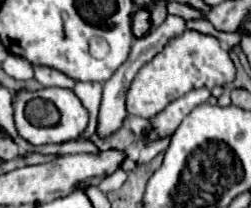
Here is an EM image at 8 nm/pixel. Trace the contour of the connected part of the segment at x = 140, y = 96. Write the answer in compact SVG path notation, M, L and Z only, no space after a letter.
M185 31L183 35L169 41L167 49L163 49L153 61L145 63L141 71L135 75L129 93L127 93L127 113L139 115L139 117L155 117L161 113L171 101L179 99L181 95L189 93L197 87L213 89L215 85L225 85L233 81L235 67L225 49L221 49L221 43L215 37L201 35L197 31Z

